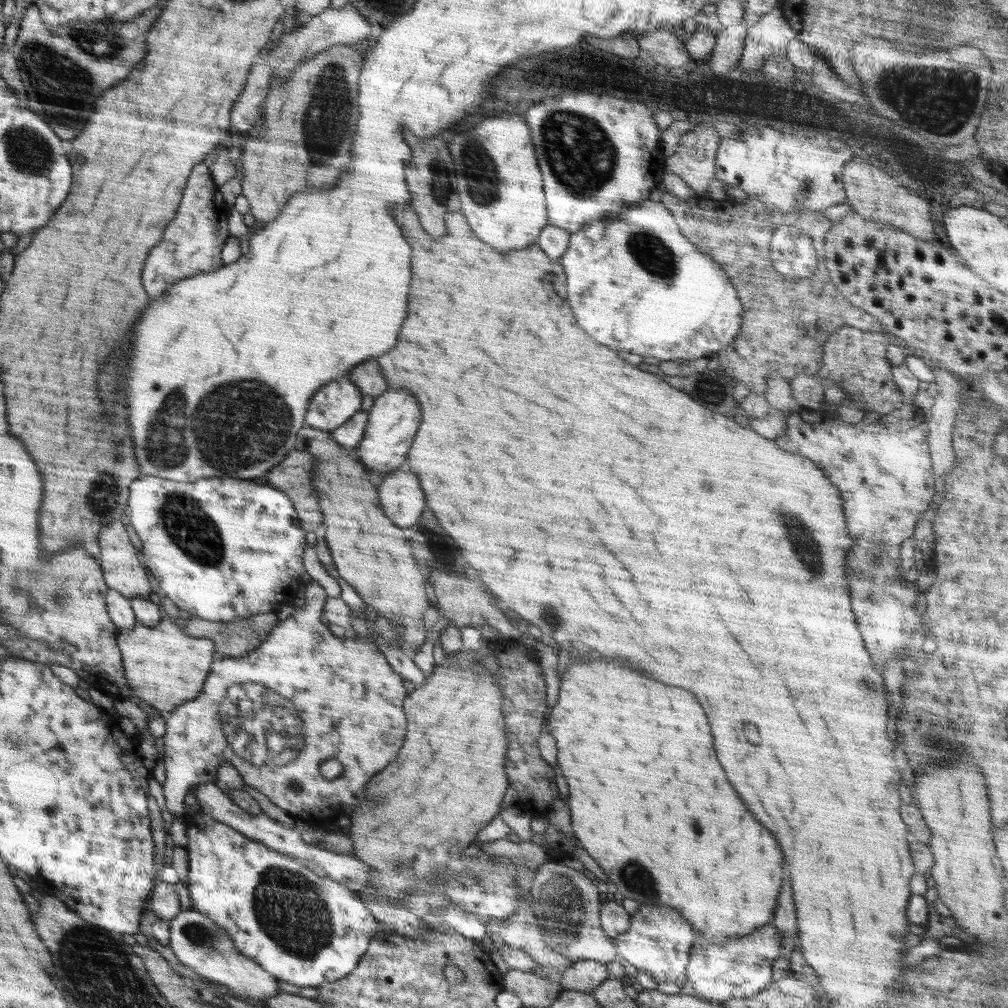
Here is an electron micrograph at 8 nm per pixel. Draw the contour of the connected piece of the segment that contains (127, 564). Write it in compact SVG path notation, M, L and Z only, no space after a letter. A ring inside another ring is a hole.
M112 520L114 524L103 529L99 535L100 562L104 567L104 580L108 589L122 593L130 600L133 597L148 598L152 592L148 574L138 560L138 550L132 546L124 524Z

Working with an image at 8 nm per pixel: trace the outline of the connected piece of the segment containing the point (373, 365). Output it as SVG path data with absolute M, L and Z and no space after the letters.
M376 360L359 363L348 373L348 377L363 395L368 394L373 399L382 395L388 389L380 363Z

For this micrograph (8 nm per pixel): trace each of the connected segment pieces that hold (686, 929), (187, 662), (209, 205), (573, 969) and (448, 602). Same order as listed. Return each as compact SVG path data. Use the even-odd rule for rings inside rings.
M642 906L630 918L628 930L614 939L617 954L626 962L644 971L657 983L674 982L682 987L687 982L688 965L692 940L692 928L686 920L676 916L670 908L646 908Z
M166 616L155 627L137 621L132 630L118 630L117 644L123 655L129 696L137 696L166 714L173 713L181 704L200 694L210 666L217 658L212 640L189 636Z
M196 164L176 216L166 226L160 244L152 248L152 256L148 256L148 268L144 268L144 288L148 288L148 296L152 296L152 300L162 296L179 280L209 273L223 266L222 248L231 235L228 230L230 209L224 202L219 185L212 179L210 168L206 164Z
M581 960L574 962L561 973L559 983L564 990L590 993L608 978L607 974L606 963L596 960Z
M434 570L430 574L430 584L428 584L431 593L433 608L441 616L447 616L452 620L452 626L457 626L460 630L470 627L477 627L488 623L497 628L504 638L521 640L522 634L513 621L504 611L502 603L496 602L486 590L482 590L478 584L474 584L472 580L464 578L464 576L456 576L456 574L446 574L446 572L438 572ZM430 584L434 586L434 590L430 588Z

